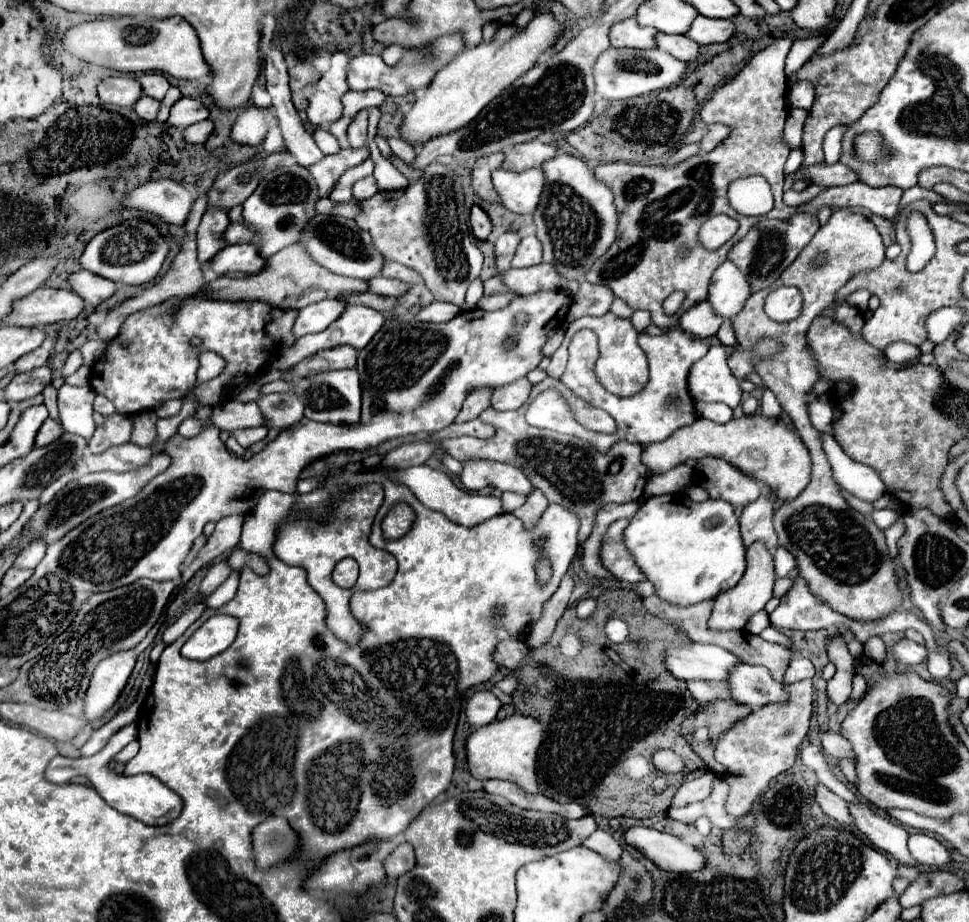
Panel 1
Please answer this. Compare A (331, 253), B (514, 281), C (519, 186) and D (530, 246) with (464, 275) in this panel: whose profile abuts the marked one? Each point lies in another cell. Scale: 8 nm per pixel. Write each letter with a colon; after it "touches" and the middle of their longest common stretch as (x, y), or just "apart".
A: touches (370, 237)
B: apart
C: apart
D: apart

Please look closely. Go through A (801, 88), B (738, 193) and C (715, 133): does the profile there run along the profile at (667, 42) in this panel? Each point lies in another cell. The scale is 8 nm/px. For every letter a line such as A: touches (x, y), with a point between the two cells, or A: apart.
A: apart
B: apart
C: apart

